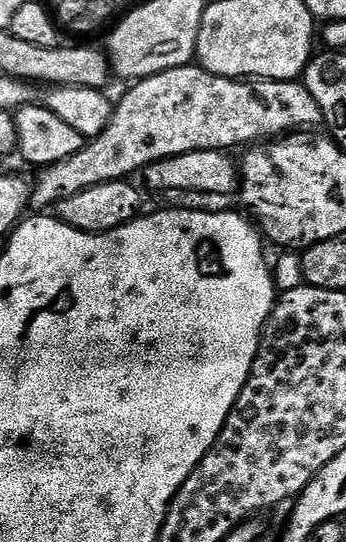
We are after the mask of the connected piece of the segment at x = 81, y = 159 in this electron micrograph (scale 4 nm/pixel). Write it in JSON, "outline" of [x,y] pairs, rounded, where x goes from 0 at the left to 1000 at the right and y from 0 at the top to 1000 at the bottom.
{"outline":[[[555,116],[500,124],[488,131],[465,131],[439,142],[416,142],[393,149],[347,186],[329,188],[321,203],[321,225],[292,242],[292,249],[260,255],[223,279],[223,286],[199,286],[199,293],[176,293],[176,301],[153,301],[121,314],[124,319],[84,349],[84,371],[104,387],[124,389],[133,378],[168,382],[199,360],[234,360],[257,345],[280,345],[292,338],[350,334],[376,328],[376,319],[399,321],[425,306],[474,297],[512,286],[535,286],[558,279],[604,279],[642,275],[671,279],[688,268],[725,271],[740,264],[769,264],[809,253],[850,249],[867,242],[910,242],[936,229],[928,197],[905,183],[873,148],[763,149],[757,146],[682,146],[616,138],[584,120]]]}

